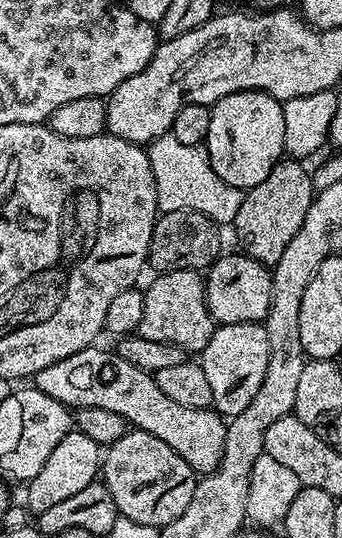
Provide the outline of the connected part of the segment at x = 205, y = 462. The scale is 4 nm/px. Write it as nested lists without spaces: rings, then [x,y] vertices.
[[[96,348],[83,349],[74,355],[66,355],[66,359],[58,359],[58,363],[50,363],[50,367],[42,367],[34,378],[34,388],[73,410],[102,407],[105,411],[114,411],[122,415],[129,426],[154,435],[154,439],[162,439],[166,447],[174,447],[196,474],[214,472],[220,466],[222,451],[226,447],[228,427],[225,418],[213,408],[195,409],[174,403],[174,399],[158,391],[153,374],[138,371],[138,367],[126,363],[126,359],[114,351],[108,350],[107,353]]]

